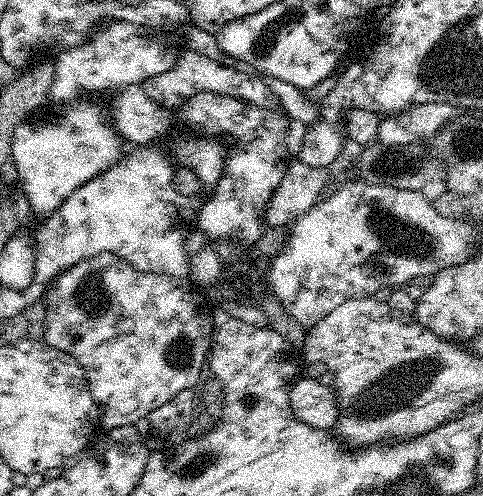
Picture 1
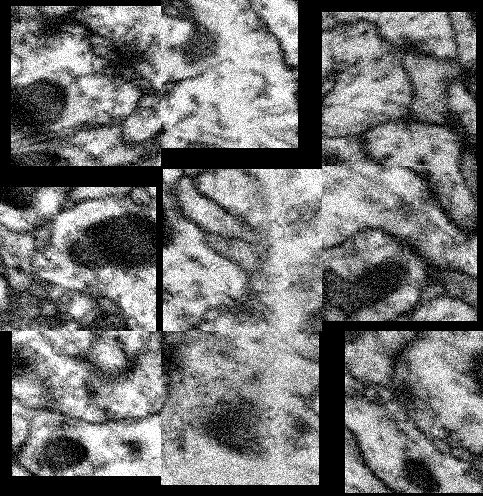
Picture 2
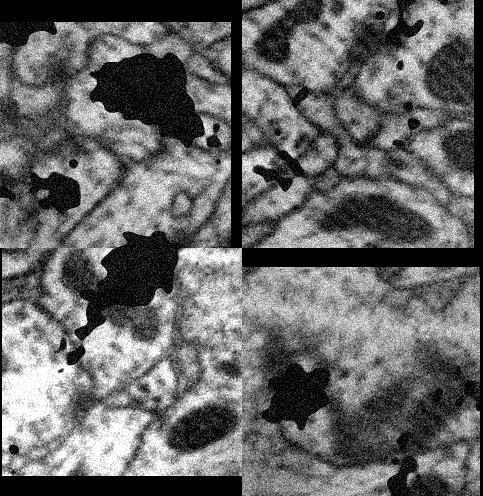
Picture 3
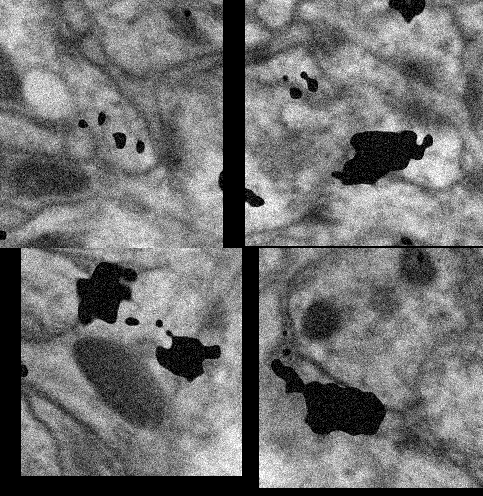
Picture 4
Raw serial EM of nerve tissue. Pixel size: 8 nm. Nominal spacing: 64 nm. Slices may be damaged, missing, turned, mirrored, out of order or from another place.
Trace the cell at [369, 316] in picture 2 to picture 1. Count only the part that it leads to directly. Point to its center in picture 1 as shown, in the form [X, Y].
[145, 343]

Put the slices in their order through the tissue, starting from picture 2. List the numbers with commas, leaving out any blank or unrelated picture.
2, 3, 1, 4

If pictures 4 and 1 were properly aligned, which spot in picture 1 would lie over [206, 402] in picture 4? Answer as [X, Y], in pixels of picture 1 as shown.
[285, 414]

